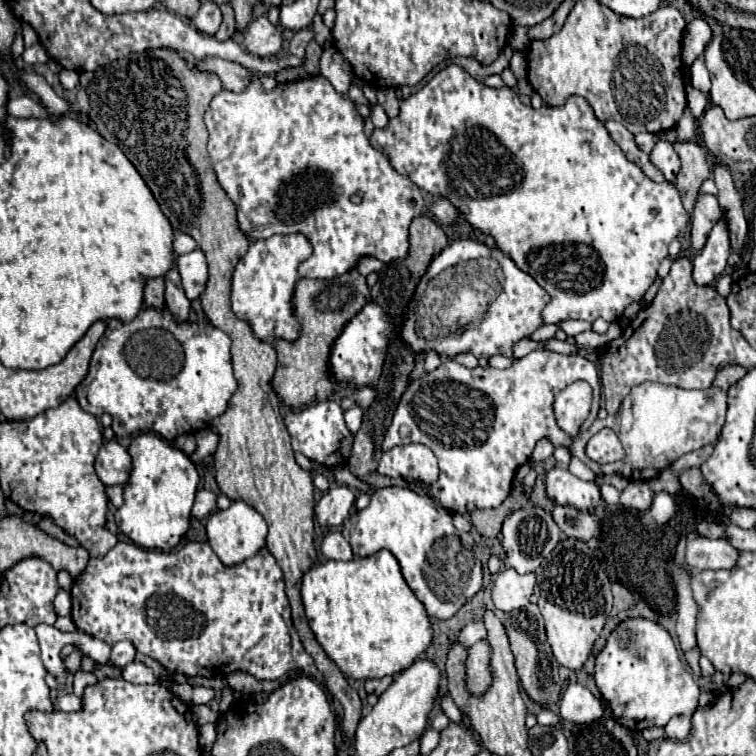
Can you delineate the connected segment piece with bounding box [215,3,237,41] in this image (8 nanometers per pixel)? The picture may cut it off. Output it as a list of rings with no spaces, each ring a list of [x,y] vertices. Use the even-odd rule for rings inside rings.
[[[223,3],[223,5],[221,5],[221,11],[223,11],[223,23],[221,23],[219,31],[215,33],[215,37],[217,37],[219,41],[225,41],[225,39],[233,37],[233,33],[237,31],[237,29],[235,29],[235,13],[233,13],[233,7],[231,7],[229,3]]]

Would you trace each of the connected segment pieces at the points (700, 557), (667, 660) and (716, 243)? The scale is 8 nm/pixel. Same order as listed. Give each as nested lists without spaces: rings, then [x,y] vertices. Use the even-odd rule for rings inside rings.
[[[705,537],[689,541],[685,553],[687,565],[697,571],[731,569],[739,557],[739,551],[731,547],[725,539],[705,539]]]
[[[631,619],[613,629],[595,661],[595,683],[623,727],[637,731],[663,727],[675,715],[693,715],[699,685],[683,667],[671,635],[647,619]]]
[[[723,219],[711,229],[705,247],[693,257],[693,283],[707,287],[719,279],[727,267],[727,257],[731,253],[729,233]]]

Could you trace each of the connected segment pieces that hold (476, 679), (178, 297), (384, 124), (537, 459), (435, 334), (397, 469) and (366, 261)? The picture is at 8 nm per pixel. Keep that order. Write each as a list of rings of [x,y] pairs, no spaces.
[[[481,639],[467,649],[465,687],[469,693],[483,695],[491,687],[493,673],[489,667],[489,659],[491,659],[491,645],[487,639]]]
[[[173,267],[171,271],[167,271],[163,275],[165,279],[165,305],[171,309],[171,313],[175,313],[177,319],[185,321],[187,315],[189,315],[189,299],[185,297],[183,293],[183,287],[181,287],[181,277],[179,277],[179,271],[177,267]]]
[[[379,105],[373,107],[373,111],[371,111],[371,121],[373,121],[375,129],[387,129],[387,127],[389,127],[389,117],[387,117],[387,113],[383,111],[383,107],[379,107]]]
[[[539,441],[539,445],[535,447],[535,451],[531,455],[531,463],[541,463],[547,457],[551,457],[551,453],[553,453],[553,445],[549,441]]]
[[[457,239],[447,249],[443,249],[443,253],[435,255],[435,261],[431,261],[423,281],[419,281],[415,297],[409,305],[409,313],[401,327],[401,337],[411,345],[411,349],[419,349],[419,353],[433,349],[447,357],[455,357],[457,353],[473,353],[475,357],[485,359],[491,355],[511,357],[513,343],[529,337],[537,327],[543,325],[541,311],[547,301],[547,291],[541,289],[541,285],[531,275],[523,273],[499,247],[489,249],[485,243]]]
[[[413,443],[413,445],[395,447],[383,453],[377,471],[393,479],[417,477],[423,483],[431,485],[439,477],[439,463],[431,449],[427,449],[425,445]]]
[[[363,257],[359,261],[359,265],[357,265],[357,271],[363,273],[363,275],[369,275],[369,273],[381,271],[381,269],[383,269],[383,263],[379,259],[375,259],[375,257]]]

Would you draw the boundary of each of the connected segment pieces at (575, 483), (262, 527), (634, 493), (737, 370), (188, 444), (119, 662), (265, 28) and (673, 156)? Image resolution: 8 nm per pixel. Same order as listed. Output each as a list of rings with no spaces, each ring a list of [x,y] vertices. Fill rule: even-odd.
[[[553,467],[545,475],[545,487],[549,499],[557,505],[571,505],[575,509],[585,511],[595,509],[595,505],[601,501],[597,483],[581,481],[565,467]]]
[[[233,501],[229,509],[215,511],[207,523],[207,537],[209,545],[215,551],[215,555],[221,559],[223,565],[237,565],[249,557],[255,557],[261,547],[265,547],[265,535],[267,535],[267,523],[261,517],[257,509],[243,501]]]
[[[631,481],[627,485],[627,489],[621,493],[619,503],[622,507],[644,511],[651,507],[653,496],[654,493],[651,493],[651,489],[645,481]]]
[[[727,365],[723,369],[719,369],[713,385],[715,387],[721,387],[721,389],[729,389],[731,385],[735,385],[741,377],[745,377],[745,369],[741,365]]]
[[[181,435],[181,437],[177,437],[177,439],[173,441],[173,445],[175,445],[177,449],[181,449],[183,453],[191,455],[191,453],[195,451],[195,437],[193,437],[193,435]]]
[[[119,641],[119,643],[113,645],[111,657],[109,657],[109,661],[105,665],[123,669],[133,661],[133,657],[135,657],[135,647],[131,645],[131,641]]]
[[[265,15],[253,19],[247,29],[243,31],[243,43],[245,49],[259,57],[273,57],[283,43],[281,29],[277,25],[271,25]]]
[[[657,141],[655,149],[649,155],[651,161],[653,161],[653,165],[657,169],[661,169],[663,175],[665,175],[665,179],[671,181],[671,183],[675,181],[675,177],[677,177],[677,173],[681,169],[681,161],[679,161],[679,155],[675,153],[673,145],[675,143],[669,143],[669,141]]]

